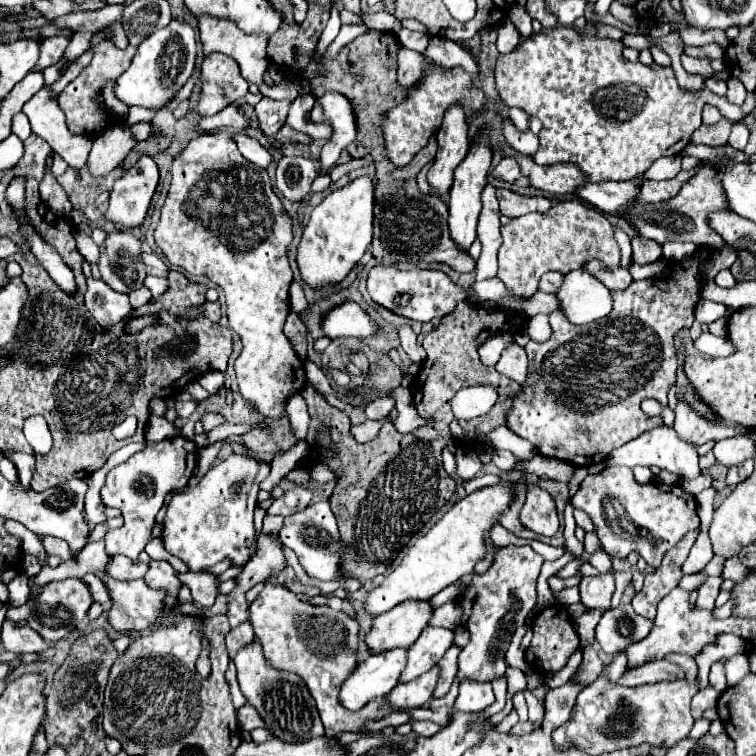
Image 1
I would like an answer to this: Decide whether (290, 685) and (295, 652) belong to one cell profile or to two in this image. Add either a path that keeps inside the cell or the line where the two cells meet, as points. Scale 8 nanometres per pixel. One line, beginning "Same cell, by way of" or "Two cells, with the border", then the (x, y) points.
Two cells, with the border (266, 661), (269, 669), (277, 670), (277, 673), (292, 673), (300, 677), (301, 681), (305, 682), (314, 700)

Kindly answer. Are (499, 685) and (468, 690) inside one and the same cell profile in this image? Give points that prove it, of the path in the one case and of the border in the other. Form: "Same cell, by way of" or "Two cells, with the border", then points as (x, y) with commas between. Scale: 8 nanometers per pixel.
Two cells, with the border (477, 713), (484, 710), (485, 708), (488, 708), (489, 706), (492, 706), (492, 704), (496, 702), (494, 690), (491, 683)

